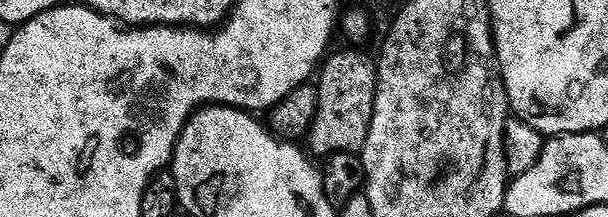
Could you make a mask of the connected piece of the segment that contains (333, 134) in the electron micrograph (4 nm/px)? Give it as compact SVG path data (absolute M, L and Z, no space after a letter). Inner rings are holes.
M347 47L340 53L332 52L322 62L317 73L319 102L317 115L311 124L310 152L316 158L326 159L335 153L362 154L369 139L369 127L373 123L375 100L379 90L377 61L374 56L362 53L362 48ZM335 53L335 54L334 54ZM315 153L316 154L315 154ZM319 156L319 157L318 157Z

